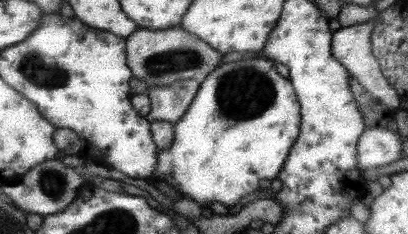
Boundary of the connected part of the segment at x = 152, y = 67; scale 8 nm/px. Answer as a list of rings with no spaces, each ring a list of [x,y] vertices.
[[[180,26],[155,31],[139,27],[127,39],[128,64],[134,71],[134,77],[143,80],[148,87],[170,85],[181,79],[208,77],[222,65],[223,57],[223,53]]]

